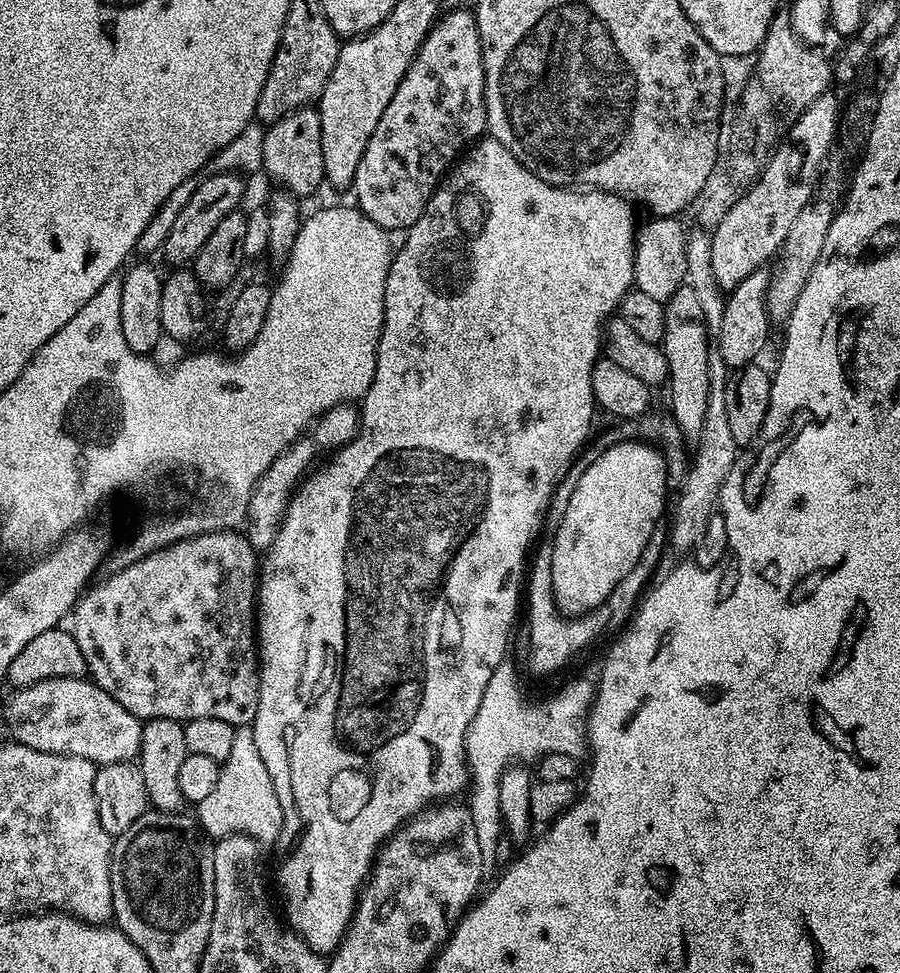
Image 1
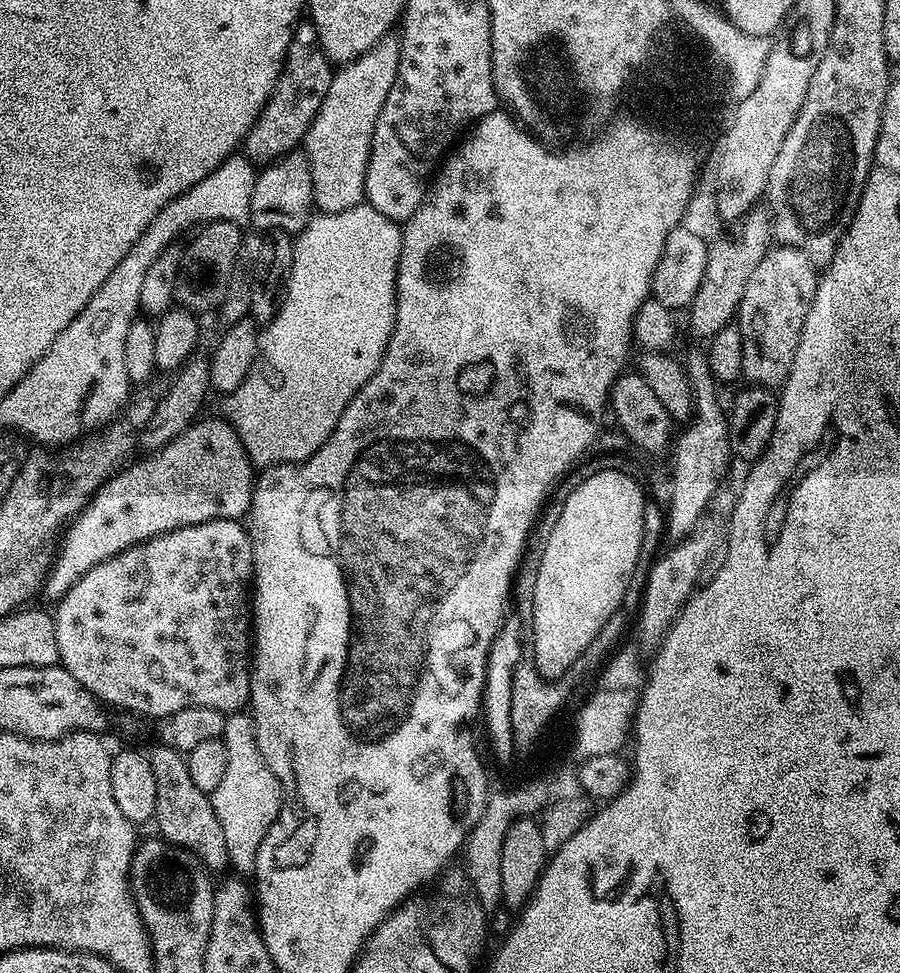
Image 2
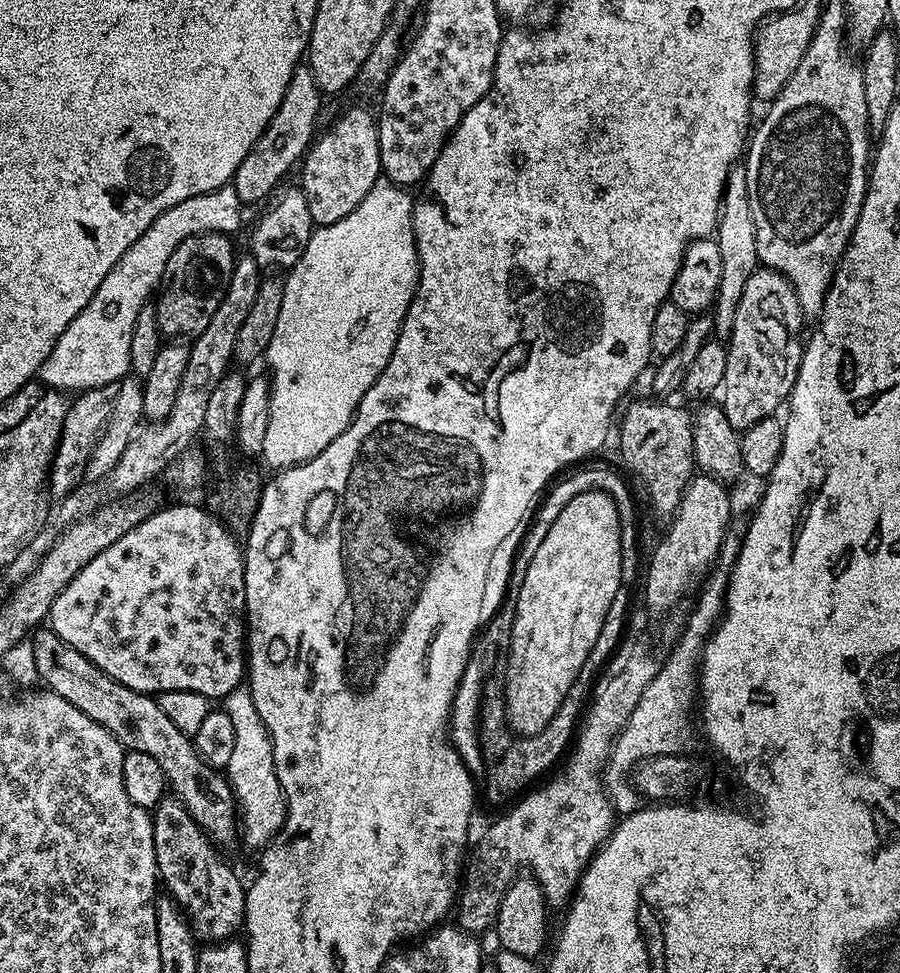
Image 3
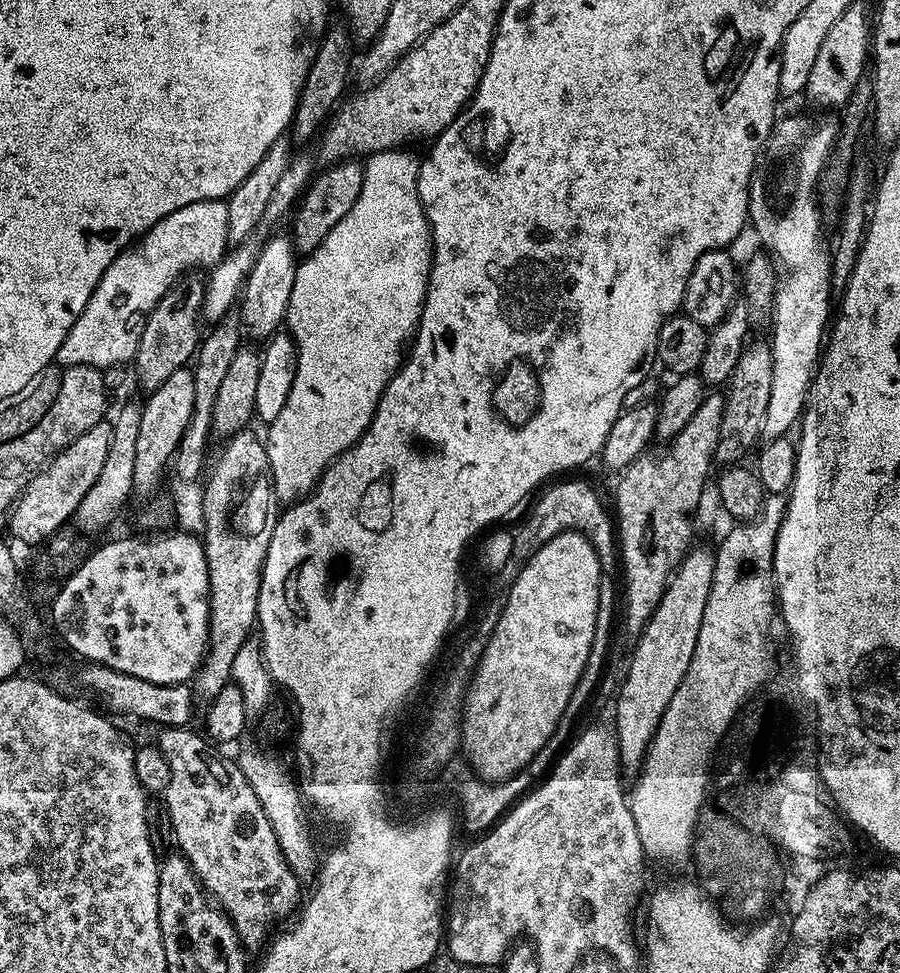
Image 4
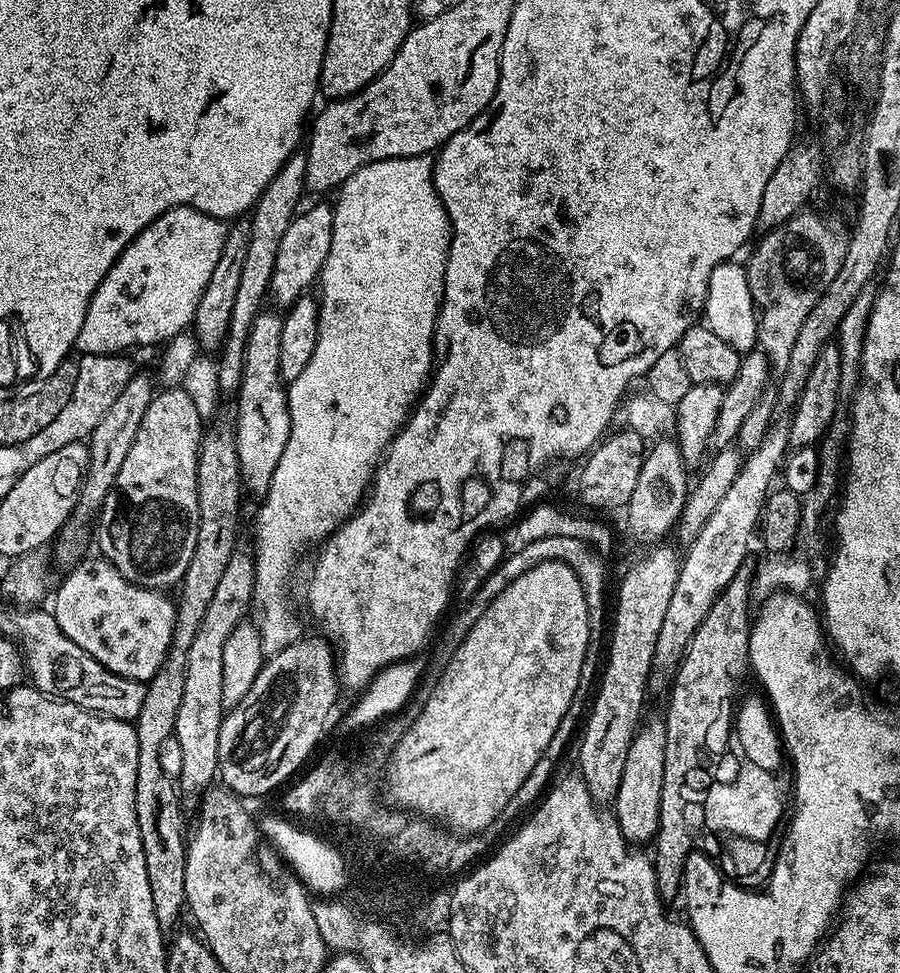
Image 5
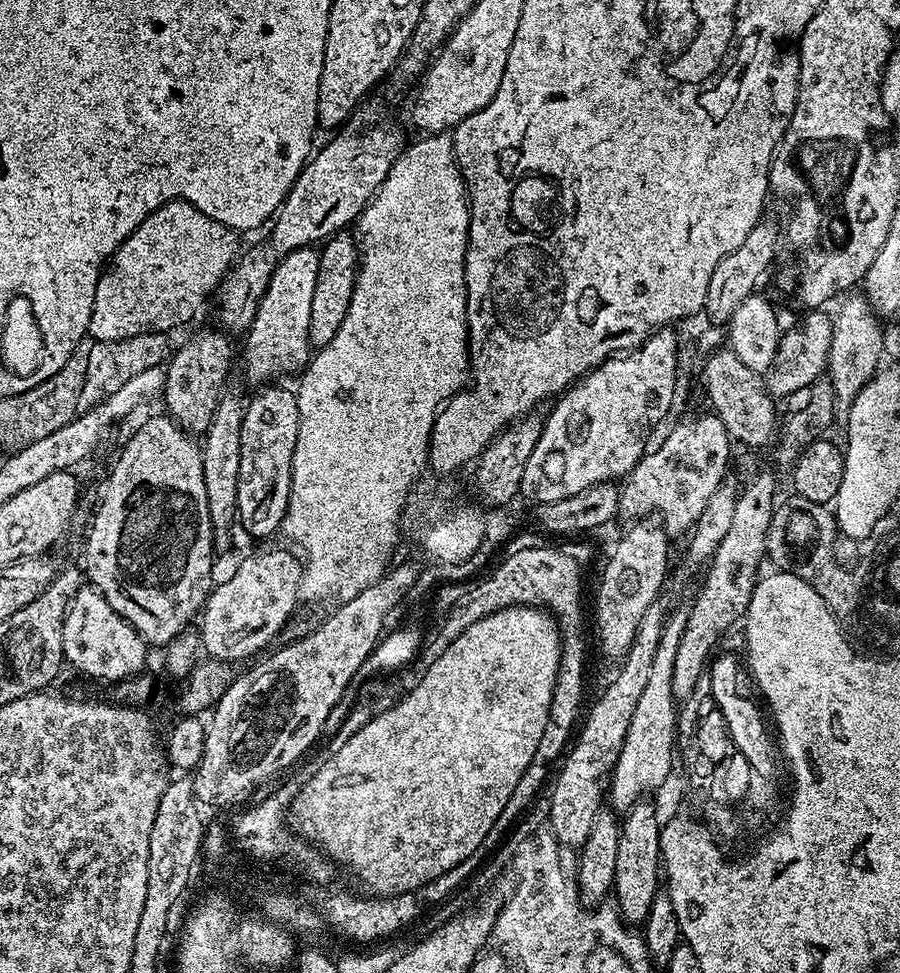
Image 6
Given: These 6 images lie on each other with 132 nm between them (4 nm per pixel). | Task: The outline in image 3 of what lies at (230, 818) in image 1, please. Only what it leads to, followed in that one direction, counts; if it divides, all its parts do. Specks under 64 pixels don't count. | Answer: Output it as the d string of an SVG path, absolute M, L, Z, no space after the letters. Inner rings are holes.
M247 687L235 688L229 696L225 696L222 710L234 726L234 751L226 769L226 779L236 798L242 840L244 836L246 847L260 850L271 844L272 839L279 834L284 824L284 816L288 812L284 791L278 782L274 766L272 739L266 730L266 722L262 722L262 717L254 707L254 698Z

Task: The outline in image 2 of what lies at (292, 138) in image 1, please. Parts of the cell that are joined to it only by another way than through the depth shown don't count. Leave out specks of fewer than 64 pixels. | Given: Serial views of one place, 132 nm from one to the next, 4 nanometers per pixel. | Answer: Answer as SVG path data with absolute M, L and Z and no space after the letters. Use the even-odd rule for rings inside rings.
M303 151L287 152L279 160L259 169L260 177L253 179L246 196L246 212L252 215L253 229L261 233L284 232L299 234L314 215L312 195L314 182L310 178L310 162Z

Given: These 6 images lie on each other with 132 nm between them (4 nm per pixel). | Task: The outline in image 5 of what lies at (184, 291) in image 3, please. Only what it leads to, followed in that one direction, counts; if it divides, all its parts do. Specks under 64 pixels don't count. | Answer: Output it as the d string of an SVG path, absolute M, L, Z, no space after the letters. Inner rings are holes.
M133 374L130 382L126 382L126 390L122 390L122 394L118 394L118 398L110 406L110 410L106 410L102 422L98 422L98 426L94 426L94 430L88 436L86 441L88 469L80 487L80 497L76 503L76 509L68 518L68 523L60 529L58 541L54 546L62 559L75 561L85 555L84 528L80 524L88 524L91 520L93 523L94 517L104 505L108 492L116 484L118 470L122 470L122 462L126 462L126 454L130 450L130 446L134 446L134 434L138 434L138 426L142 426L142 417L145 416L146 406L150 406L153 395L154 387L152 388L151 378Z

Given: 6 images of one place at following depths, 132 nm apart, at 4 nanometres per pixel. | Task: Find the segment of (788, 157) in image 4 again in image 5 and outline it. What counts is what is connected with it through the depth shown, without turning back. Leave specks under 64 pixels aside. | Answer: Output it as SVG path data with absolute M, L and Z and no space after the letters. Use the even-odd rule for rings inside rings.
M772 426L761 445L747 453L743 459L738 478L734 478L734 486L730 486L726 498L718 502L714 514L706 518L706 526L702 526L702 534L687 545L680 562L678 582L674 586L674 595L670 598L670 606L666 609L666 618L662 618L662 631L658 633L658 646L654 646L654 662L652 674L648 678L649 689L669 687L676 675L676 667L682 662L686 646L690 638L694 638L694 630L702 626L702 618L710 613L710 608L720 592L726 590L730 580L738 571L744 559L750 556L748 543L760 524L760 514L764 510L764 501L773 491L772 479L777 479L778 469L783 465L790 447L788 445L787 427Z

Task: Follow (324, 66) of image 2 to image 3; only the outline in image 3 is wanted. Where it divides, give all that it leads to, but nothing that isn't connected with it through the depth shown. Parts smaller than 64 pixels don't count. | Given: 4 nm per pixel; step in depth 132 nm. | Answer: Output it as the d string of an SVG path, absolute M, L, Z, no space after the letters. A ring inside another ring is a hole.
M307 66L296 68L290 78L290 86L286 86L286 94L282 94L282 102L274 118L270 118L258 142L254 142L250 154L242 158L242 166L238 166L238 170L232 175L230 186L238 194L241 205L260 203L263 205L281 187L280 179L295 164L297 167L301 163L304 153L311 147L318 132L316 119L320 116L320 99L322 93L318 82L314 82L311 70Z

